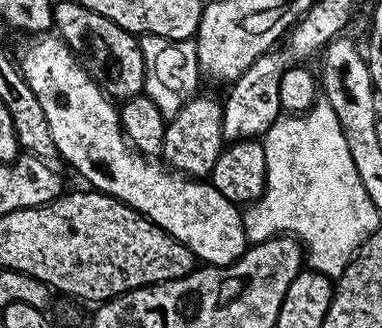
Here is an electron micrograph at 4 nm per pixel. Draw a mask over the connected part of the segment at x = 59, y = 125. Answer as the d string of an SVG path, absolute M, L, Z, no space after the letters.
M48 33L43 37L33 38L31 42L25 49L24 56L18 59L18 66L30 89L34 89L34 97L38 97L42 113L46 113L46 121L50 121L50 137L54 137L60 159L68 162L88 182L85 184L89 188L102 191L105 195L113 195L115 199L134 208L139 215L145 215L154 225L182 241L182 245L189 247L201 264L229 267L231 263L237 263L250 246L244 232L241 208L226 201L226 197L222 197L222 193L218 193L218 189L214 189L211 182L181 175L180 172L169 169L163 162L153 161L134 149L124 137L117 104L92 80L88 70L64 44L63 39Z

